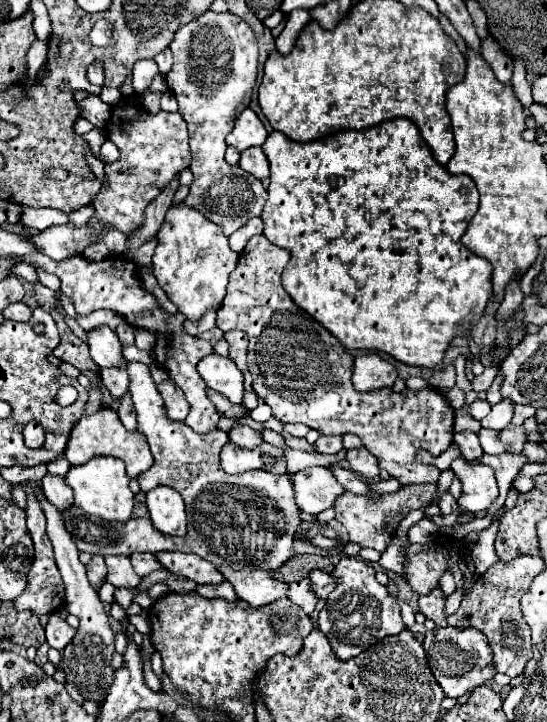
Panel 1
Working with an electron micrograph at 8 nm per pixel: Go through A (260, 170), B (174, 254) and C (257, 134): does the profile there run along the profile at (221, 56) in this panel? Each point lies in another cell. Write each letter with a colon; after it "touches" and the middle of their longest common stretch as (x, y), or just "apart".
A: touches (249, 174)
B: touches (206, 217)
C: touches (234, 125)

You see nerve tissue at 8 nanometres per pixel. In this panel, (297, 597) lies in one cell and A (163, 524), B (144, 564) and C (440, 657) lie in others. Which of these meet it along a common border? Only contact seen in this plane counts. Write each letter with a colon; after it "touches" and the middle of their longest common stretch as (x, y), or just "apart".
A: apart
B: apart
C: apart

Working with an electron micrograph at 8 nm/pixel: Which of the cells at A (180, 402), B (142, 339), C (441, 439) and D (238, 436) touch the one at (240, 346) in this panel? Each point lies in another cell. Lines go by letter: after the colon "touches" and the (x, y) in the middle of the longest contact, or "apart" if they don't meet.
A: apart
B: apart
C: touches (247, 344)
D: apart

